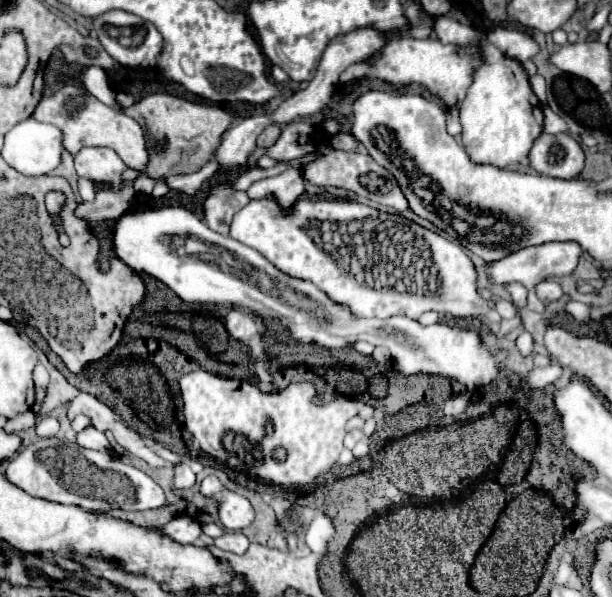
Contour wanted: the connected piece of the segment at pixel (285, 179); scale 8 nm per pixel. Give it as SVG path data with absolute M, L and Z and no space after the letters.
M298 167L286 169L276 177L252 183L252 187L248 189L250 199L276 197L276 201L284 211L290 211L302 193L304 193L304 175L302 169Z

